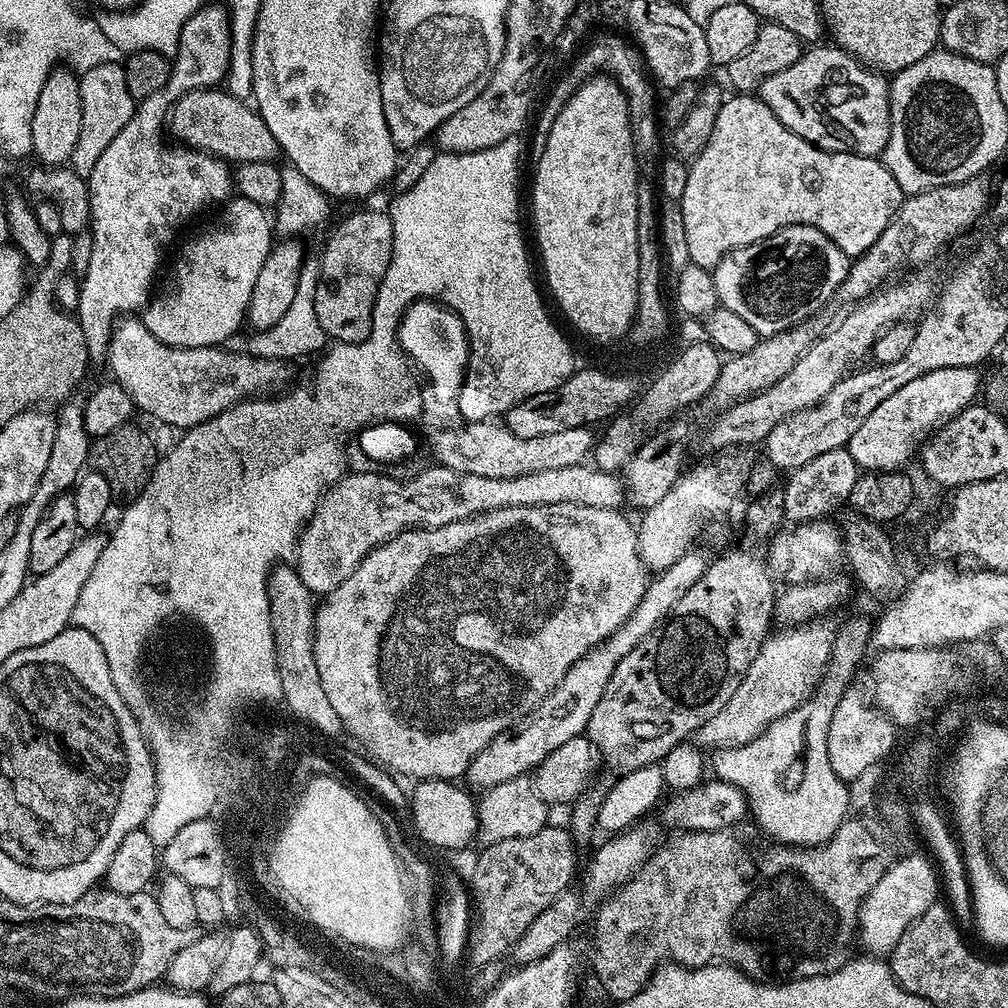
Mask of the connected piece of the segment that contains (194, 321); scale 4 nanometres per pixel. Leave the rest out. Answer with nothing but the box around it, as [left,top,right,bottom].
[143,195,274,348]

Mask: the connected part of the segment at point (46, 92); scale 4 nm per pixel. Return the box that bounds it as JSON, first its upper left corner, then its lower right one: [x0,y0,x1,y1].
[30,66,82,166]

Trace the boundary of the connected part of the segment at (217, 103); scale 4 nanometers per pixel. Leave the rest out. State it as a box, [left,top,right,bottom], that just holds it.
[168,87,281,164]

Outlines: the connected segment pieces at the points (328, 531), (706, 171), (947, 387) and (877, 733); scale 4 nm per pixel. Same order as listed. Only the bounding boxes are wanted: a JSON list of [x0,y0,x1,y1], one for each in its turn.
[[298,462,626,594],[679,94,905,270],[847,367,984,472],[827,688,898,782]]

